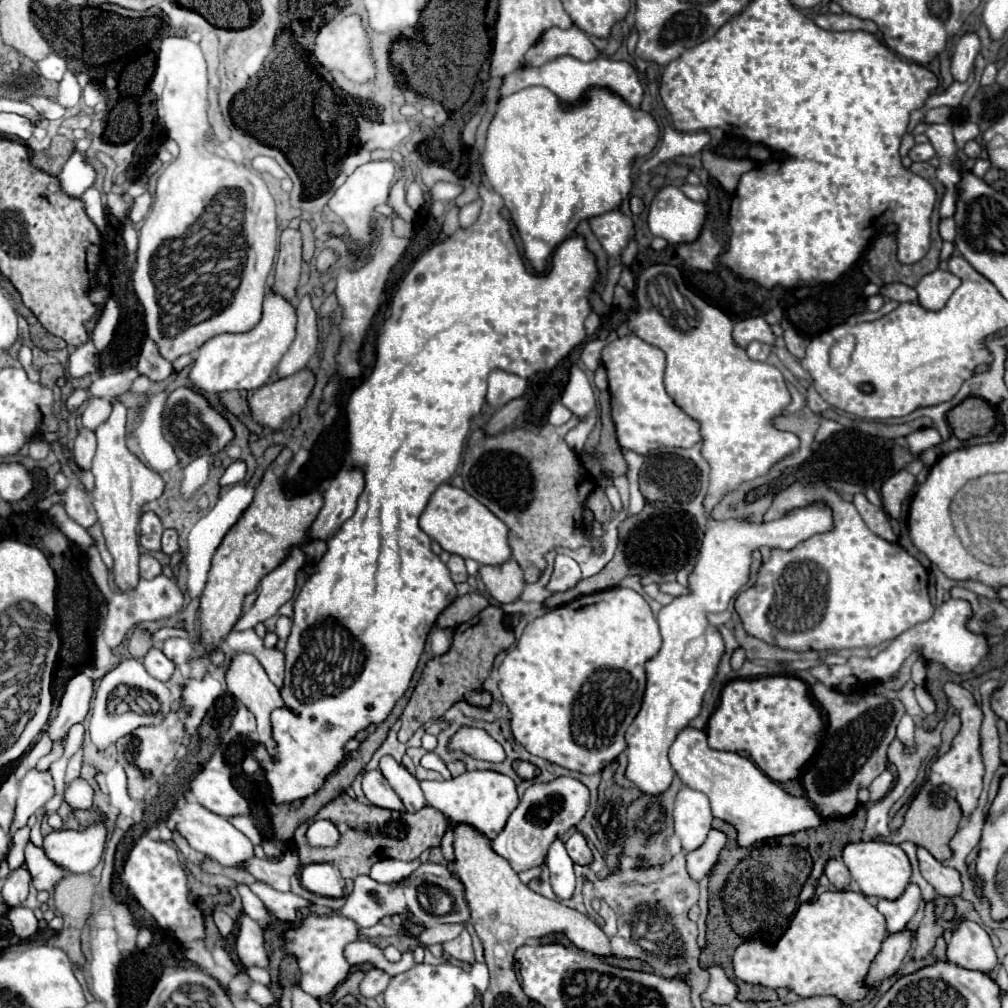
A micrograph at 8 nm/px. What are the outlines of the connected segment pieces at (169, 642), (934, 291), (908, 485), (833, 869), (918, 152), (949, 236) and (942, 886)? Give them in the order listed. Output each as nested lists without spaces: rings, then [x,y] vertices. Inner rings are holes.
[[[170,637],[162,643],[162,653],[174,661],[176,665],[184,665],[192,655],[194,655],[194,647],[188,639],[182,637]]]
[[[936,269],[924,275],[916,285],[918,303],[930,311],[940,311],[948,303],[950,295],[958,285],[960,285],[960,279],[956,275],[944,269]]]
[[[906,469],[894,473],[884,485],[882,485],[882,503],[884,503],[884,509],[886,513],[892,517],[892,519],[898,519],[900,517],[900,507],[902,507],[902,501],[910,495],[912,487],[916,483],[916,477],[910,475]]]
[[[832,859],[826,865],[826,877],[836,887],[836,891],[846,891],[850,885],[850,871],[842,859]]]
[[[922,143],[922,145],[914,145],[910,151],[910,159],[912,161],[928,161],[936,155],[934,147],[930,143]]]
[[[952,217],[940,221],[940,235],[942,235],[944,241],[954,241],[954,237],[956,237],[956,223],[954,223]]]
[[[918,849],[918,861],[920,861],[920,871],[922,877],[936,889],[938,895],[954,899],[962,891],[960,875],[956,869],[944,867],[940,861],[936,861],[926,849]]]

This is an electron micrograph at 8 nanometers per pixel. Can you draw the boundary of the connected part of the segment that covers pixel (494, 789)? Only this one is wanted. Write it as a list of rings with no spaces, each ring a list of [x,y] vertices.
[[[466,771],[450,781],[420,781],[420,787],[426,795],[426,801],[430,807],[444,813],[448,819],[448,829],[442,835],[442,855],[448,863],[454,863],[454,831],[458,825],[470,825],[478,833],[482,833],[486,839],[494,839],[506,825],[510,813],[518,805],[518,793],[516,783],[496,771]]]

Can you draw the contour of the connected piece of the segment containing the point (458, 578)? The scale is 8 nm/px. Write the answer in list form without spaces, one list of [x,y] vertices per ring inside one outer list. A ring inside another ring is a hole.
[[[452,555],[446,565],[450,569],[450,575],[452,575],[454,583],[462,583],[462,581],[468,579],[468,573],[466,573],[466,567],[464,567],[464,559],[460,555]]]

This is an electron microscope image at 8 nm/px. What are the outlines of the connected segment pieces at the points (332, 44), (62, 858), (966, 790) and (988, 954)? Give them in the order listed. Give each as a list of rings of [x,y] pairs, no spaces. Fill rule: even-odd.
[[[338,15],[330,23],[326,23],[316,37],[316,49],[314,57],[318,63],[322,63],[326,69],[338,69],[352,81],[370,81],[374,79],[374,61],[370,55],[370,41],[366,35],[366,29],[362,25],[362,19],[358,15]]]
[[[100,819],[86,829],[52,831],[44,837],[44,853],[68,873],[88,873],[100,863],[104,841],[106,827],[104,819]]]
[[[946,683],[944,693],[948,695],[950,705],[958,711],[960,719],[962,719],[962,727],[958,731],[958,735],[952,741],[952,747],[948,753],[940,755],[934,765],[930,767],[930,783],[932,785],[948,785],[956,791],[956,801],[962,809],[962,819],[968,819],[972,815],[972,811],[978,805],[978,797],[982,791],[982,777],[984,777],[984,763],[982,763],[982,755],[980,755],[980,723],[982,723],[982,711],[976,705],[974,697],[970,695],[970,691],[966,691],[964,687],[956,685],[956,683]]]
[[[962,921],[948,943],[948,961],[990,975],[998,965],[988,933],[974,921]]]

